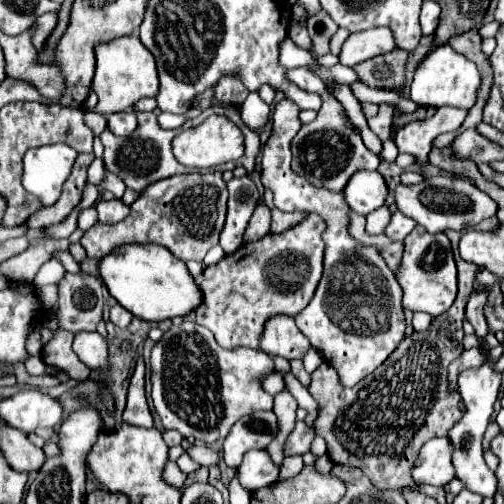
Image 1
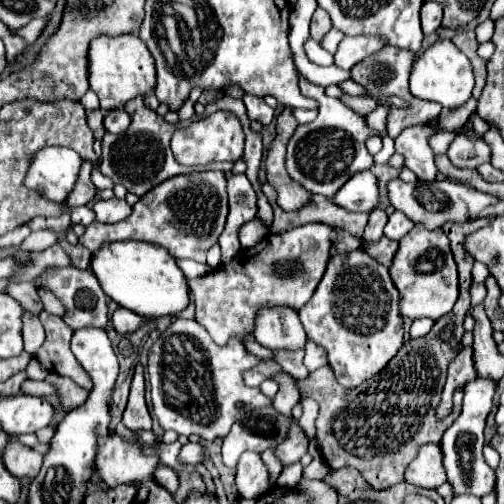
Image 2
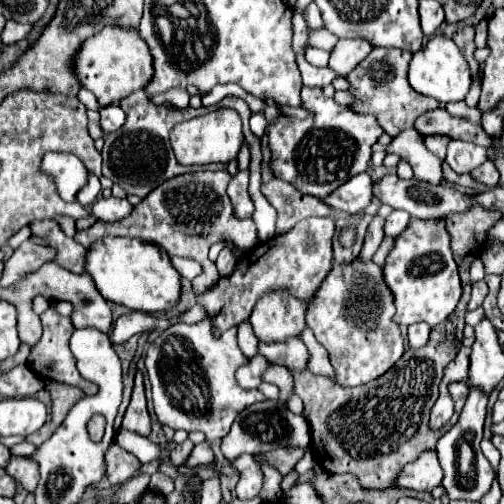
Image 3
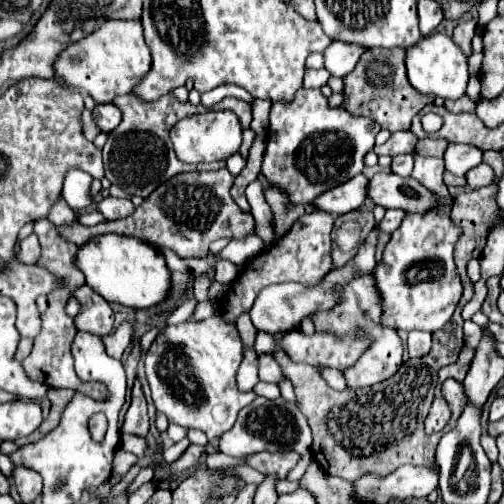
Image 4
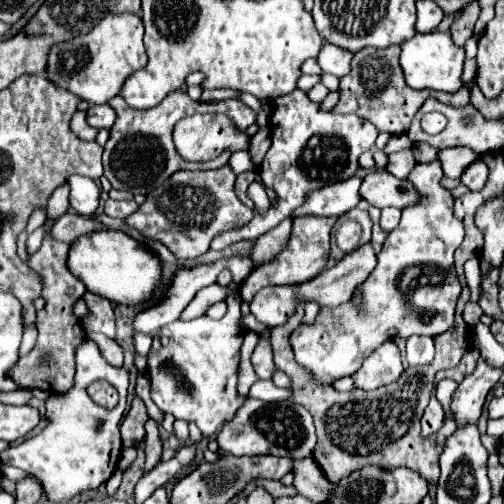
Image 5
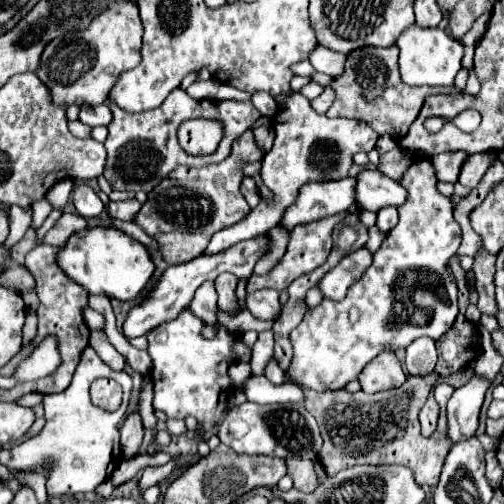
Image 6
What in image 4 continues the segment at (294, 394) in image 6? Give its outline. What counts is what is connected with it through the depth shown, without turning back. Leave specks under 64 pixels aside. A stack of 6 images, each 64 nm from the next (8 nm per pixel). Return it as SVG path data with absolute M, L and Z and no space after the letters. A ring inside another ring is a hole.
M258 382L256 386L254 386L254 392L258 394L258 396L264 396L264 398L280 398L280 388L278 388L278 384L268 384L268 382Z

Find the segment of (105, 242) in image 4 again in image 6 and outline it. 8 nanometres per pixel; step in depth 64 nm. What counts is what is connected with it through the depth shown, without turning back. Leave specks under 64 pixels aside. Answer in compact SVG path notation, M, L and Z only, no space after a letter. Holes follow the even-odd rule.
M104 226L86 228L80 234L74 234L60 250L60 268L64 268L64 272L90 294L104 294L120 302L138 298L154 274L152 256L140 242L120 230Z

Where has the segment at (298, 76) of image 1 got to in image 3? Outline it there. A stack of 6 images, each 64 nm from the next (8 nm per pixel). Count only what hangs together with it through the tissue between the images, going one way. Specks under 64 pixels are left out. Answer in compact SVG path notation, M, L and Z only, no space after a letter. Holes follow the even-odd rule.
M234 83L216 85L208 94L201 97L202 105L204 107L216 105L226 96L243 99L253 113L261 109L267 117L270 124L268 136L272 148L272 160L270 160L272 174L276 178L292 182L298 190L302 190L302 194L318 198L326 198L346 180L364 172L372 156L370 148L384 132L374 116L356 114L352 108L336 104L332 98L326 98L322 94L322 88L312 88L312 90L308 86L302 88L302 98L304 98L302 108L310 108L314 112L314 116L308 120L284 116L276 106L266 105L264 100L248 94ZM310 92L312 100L308 100Z

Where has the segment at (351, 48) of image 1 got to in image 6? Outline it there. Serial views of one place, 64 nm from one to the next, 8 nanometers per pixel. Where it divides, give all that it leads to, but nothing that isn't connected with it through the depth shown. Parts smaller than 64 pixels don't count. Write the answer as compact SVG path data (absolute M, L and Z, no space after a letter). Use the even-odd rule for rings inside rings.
M316 48L316 52L312 52L310 56L310 62L312 66L318 70L318 72L324 72L332 78L338 78L342 76L344 72L344 62L346 62L346 54L340 54L340 52L334 52L330 48Z

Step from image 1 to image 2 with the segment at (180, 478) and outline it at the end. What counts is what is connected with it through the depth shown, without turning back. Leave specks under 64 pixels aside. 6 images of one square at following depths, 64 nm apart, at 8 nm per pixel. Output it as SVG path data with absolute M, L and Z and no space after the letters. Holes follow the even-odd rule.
M160 466L156 470L156 480L158 480L158 484L164 484L166 488L170 488L170 492L176 492L178 484L180 484L178 482L178 472L170 466Z

